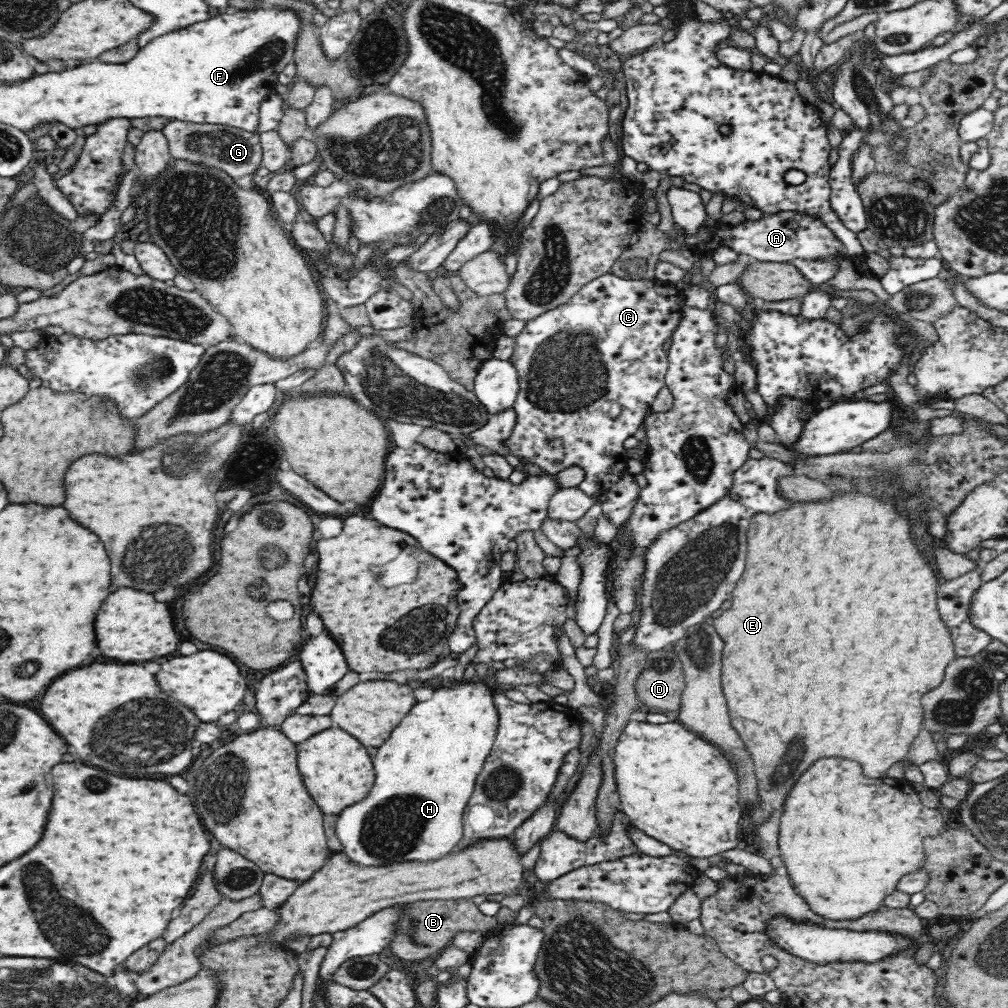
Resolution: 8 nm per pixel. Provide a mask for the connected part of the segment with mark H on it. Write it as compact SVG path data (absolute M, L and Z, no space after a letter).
M474 678L470 681L462 680L460 682L455 681L454 686L444 688L434 688L432 690L432 696L426 702L418 702L404 718L404 722L400 722L400 726L396 726L396 730L392 732L392 736L386 740L386 744L382 744L378 748L378 754L374 756L374 768L376 768L376 784L374 788L370 790L370 794L354 804L354 806L348 806L342 814L338 814L338 818L335 824L335 833L339 838L343 846L343 853L348 856L352 862L356 862L356 865L361 866L389 866L397 864L398 862L406 862L406 860L438 860L442 856L446 856L448 852L455 850L458 846L458 842L463 837L463 816L467 809L468 801L474 790L474 782L478 778L478 774L482 770L484 760L491 754L493 750L493 744L495 743L495 736L499 727L499 714L495 705L495 696L490 689L490 683L484 682L479 678Z

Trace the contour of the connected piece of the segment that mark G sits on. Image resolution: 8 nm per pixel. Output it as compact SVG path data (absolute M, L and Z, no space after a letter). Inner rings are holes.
M176 119L170 121L161 130L169 142L169 151L176 160L189 160L190 162L200 162L206 166L215 166L225 170L232 178L242 178L245 174L253 174L260 168L263 159L263 148L259 134L248 132L242 129L233 129L226 125L203 125L193 122L182 122Z

